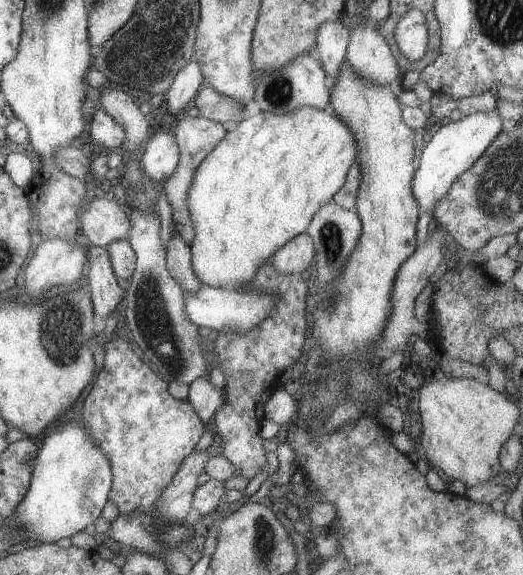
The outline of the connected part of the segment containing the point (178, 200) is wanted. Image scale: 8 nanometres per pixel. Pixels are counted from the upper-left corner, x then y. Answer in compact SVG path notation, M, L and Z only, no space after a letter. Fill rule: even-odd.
M184 115L178 120L171 131L176 139L176 144L179 148L179 157L174 172L164 181L162 190L166 196L166 201L170 204L171 220L173 221L173 228L181 236L183 242L189 245L193 238L194 231L188 215L188 209L185 205L186 192L189 188L191 178L193 177L195 168L203 161L203 158L217 145L218 141L227 132L226 125L214 122L213 120L197 116L190 117Z

